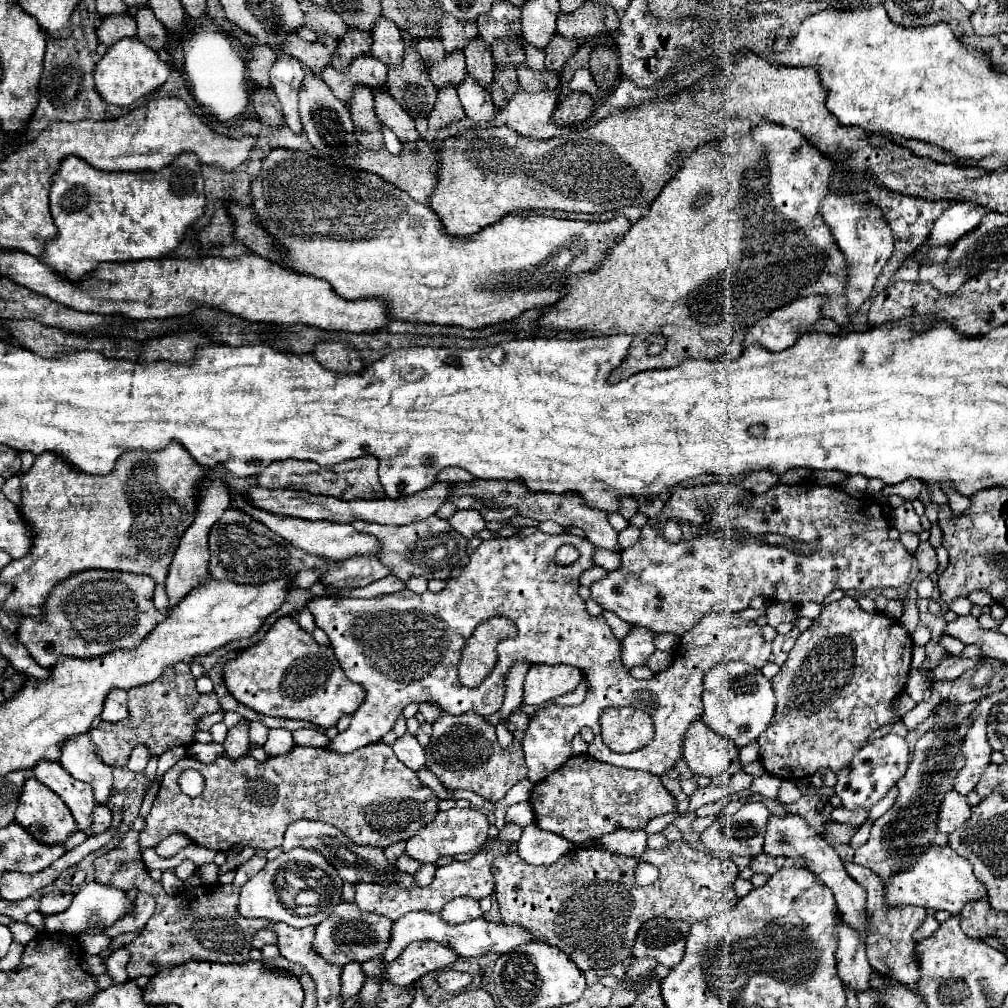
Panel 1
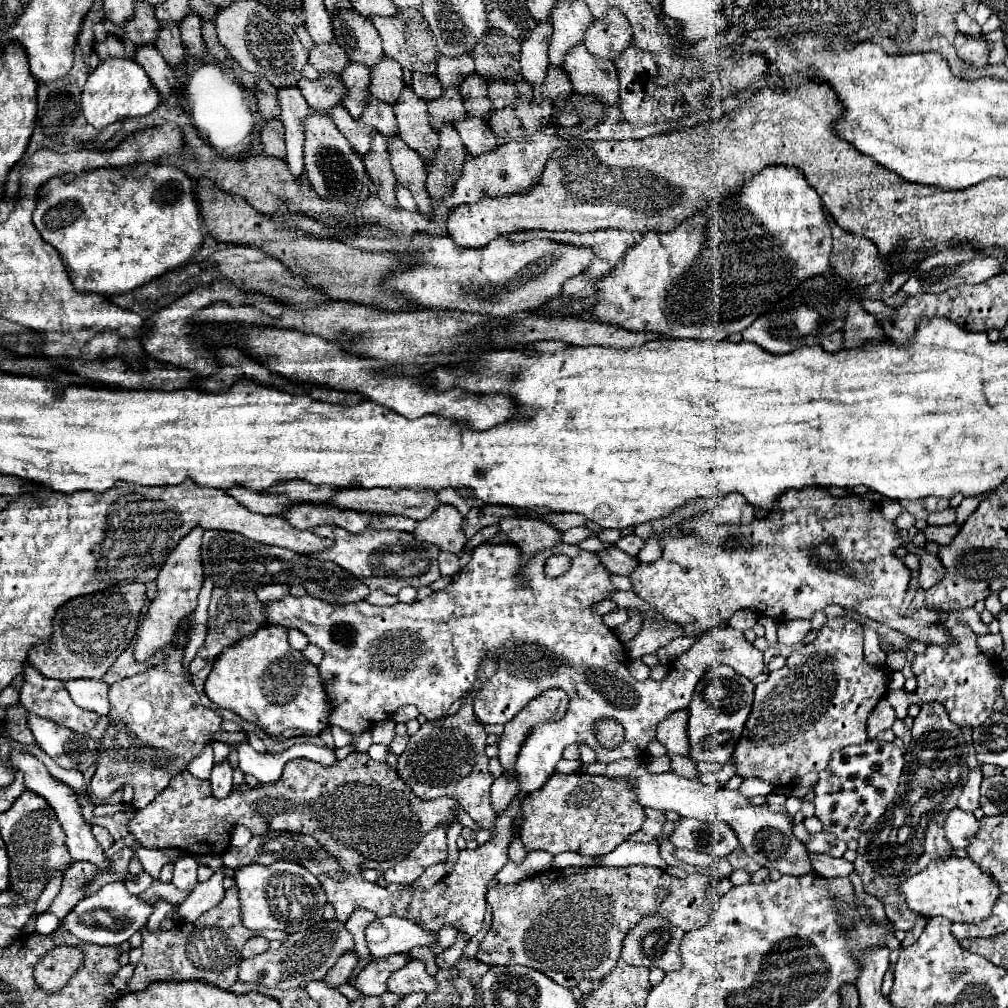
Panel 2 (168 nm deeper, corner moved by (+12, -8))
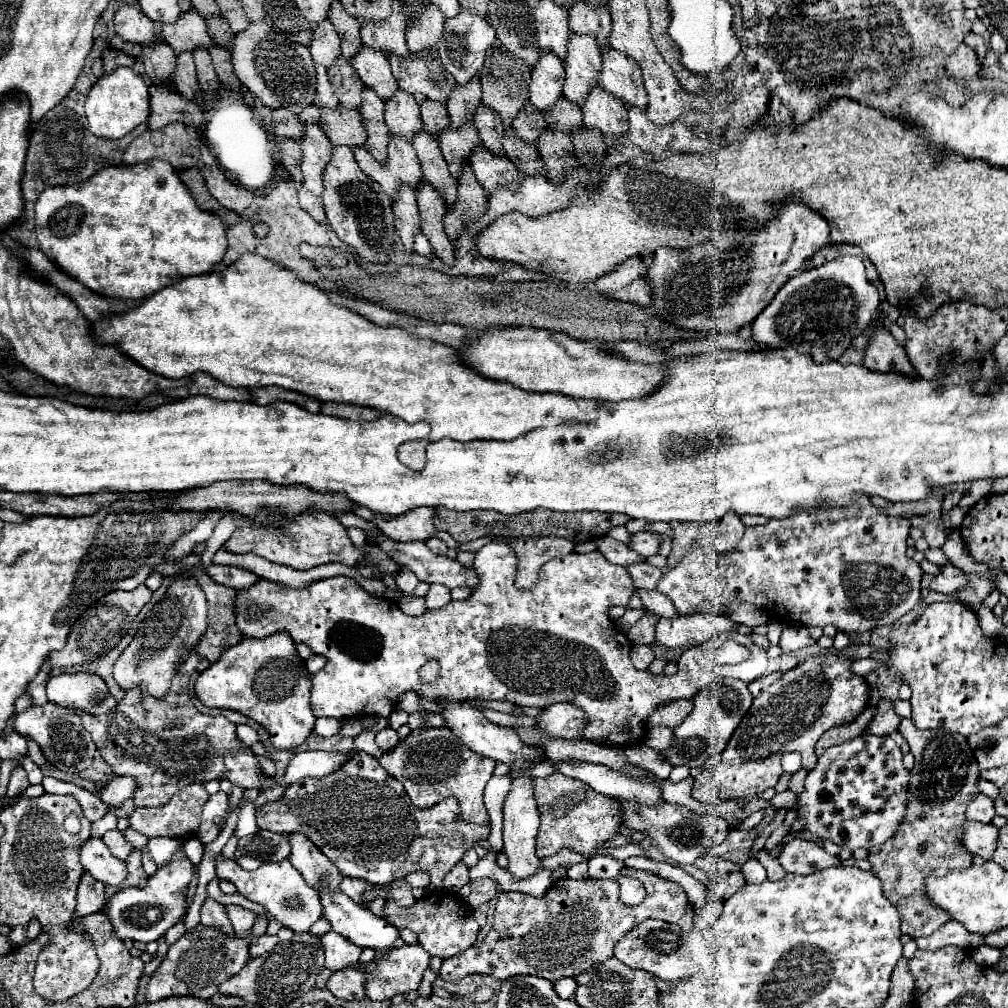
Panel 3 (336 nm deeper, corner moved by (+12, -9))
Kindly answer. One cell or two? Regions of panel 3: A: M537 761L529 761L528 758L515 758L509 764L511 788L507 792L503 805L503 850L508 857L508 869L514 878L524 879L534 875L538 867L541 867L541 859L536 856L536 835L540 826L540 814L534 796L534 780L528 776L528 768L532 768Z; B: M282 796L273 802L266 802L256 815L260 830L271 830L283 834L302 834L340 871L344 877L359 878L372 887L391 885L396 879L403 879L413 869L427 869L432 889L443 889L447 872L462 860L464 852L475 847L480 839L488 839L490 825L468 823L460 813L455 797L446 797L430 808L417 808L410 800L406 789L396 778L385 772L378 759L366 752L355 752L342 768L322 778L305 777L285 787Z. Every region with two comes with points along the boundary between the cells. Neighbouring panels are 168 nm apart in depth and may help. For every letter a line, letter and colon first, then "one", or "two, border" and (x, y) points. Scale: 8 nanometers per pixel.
A: one
B: one

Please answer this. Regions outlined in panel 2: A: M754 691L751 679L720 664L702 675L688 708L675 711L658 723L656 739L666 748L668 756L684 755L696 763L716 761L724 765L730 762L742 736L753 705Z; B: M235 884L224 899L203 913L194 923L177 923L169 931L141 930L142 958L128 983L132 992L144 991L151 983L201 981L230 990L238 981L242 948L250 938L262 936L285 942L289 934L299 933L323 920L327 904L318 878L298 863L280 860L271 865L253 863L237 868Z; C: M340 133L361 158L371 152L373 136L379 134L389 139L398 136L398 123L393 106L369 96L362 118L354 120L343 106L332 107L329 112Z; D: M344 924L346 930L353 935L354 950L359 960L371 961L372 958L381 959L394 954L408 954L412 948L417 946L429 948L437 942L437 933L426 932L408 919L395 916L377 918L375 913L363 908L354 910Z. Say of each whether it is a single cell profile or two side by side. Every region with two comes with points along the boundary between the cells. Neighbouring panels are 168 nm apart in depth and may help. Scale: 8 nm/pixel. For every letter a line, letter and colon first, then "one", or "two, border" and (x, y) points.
A: two, border (688, 708), (685, 728), (688, 739), (687, 755)
B: two, border (235, 883), (241, 922), (247, 928), (255, 931), (265, 928), (278, 929), (288, 934)
C: one
D: two, border (377, 918), (363, 931), (365, 934), (365, 944), (372, 957)

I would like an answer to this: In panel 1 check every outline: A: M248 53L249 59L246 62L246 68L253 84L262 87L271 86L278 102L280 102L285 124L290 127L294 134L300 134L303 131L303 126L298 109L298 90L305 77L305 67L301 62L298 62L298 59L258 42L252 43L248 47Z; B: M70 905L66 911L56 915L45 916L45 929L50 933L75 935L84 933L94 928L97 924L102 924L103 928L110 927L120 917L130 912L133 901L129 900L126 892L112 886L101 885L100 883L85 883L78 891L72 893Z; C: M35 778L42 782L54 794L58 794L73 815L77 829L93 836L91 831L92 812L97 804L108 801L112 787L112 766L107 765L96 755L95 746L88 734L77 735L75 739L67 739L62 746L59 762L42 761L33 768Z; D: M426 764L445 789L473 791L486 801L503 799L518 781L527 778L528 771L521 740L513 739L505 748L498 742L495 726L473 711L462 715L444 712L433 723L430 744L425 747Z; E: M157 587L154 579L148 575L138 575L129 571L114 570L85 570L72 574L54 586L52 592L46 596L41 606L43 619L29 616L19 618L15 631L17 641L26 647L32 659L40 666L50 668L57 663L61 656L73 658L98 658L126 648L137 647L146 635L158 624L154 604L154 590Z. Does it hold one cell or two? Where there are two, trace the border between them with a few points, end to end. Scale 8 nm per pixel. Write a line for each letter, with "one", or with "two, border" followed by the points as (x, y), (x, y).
A: two, border (278, 52), (268, 72), (271, 85)
B: one
C: two, border (59, 761), (65, 770), (84, 780), (91, 787), (93, 799), (97, 803)
D: one
E: one

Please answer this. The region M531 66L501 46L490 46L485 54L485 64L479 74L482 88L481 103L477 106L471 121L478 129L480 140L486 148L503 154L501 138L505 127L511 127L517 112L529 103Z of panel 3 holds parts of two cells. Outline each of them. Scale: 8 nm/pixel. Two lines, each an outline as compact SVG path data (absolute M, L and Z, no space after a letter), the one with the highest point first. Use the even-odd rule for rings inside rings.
M490 46L485 54L485 64L479 74L482 88L481 104L500 115L503 126L511 127L517 112L529 103L531 66L501 46Z
M480 103L474 111L471 121L478 129L481 143L495 153L503 154L501 138L506 133L500 115Z

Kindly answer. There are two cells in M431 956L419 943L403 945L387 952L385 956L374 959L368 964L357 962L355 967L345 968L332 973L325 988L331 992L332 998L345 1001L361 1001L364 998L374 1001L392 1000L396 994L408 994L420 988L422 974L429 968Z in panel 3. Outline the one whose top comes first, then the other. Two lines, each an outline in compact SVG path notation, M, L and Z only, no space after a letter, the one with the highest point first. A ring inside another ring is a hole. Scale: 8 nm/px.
M419 943L403 945L387 952L385 956L374 959L368 964L357 962L355 968L361 968L369 973L366 985L366 997L369 1000L392 1000L396 994L408 994L420 988L422 974L429 968L431 956Z
M349 967L332 973L325 988L331 992L332 998L338 997L345 1001L361 1001L366 997L367 971Z

